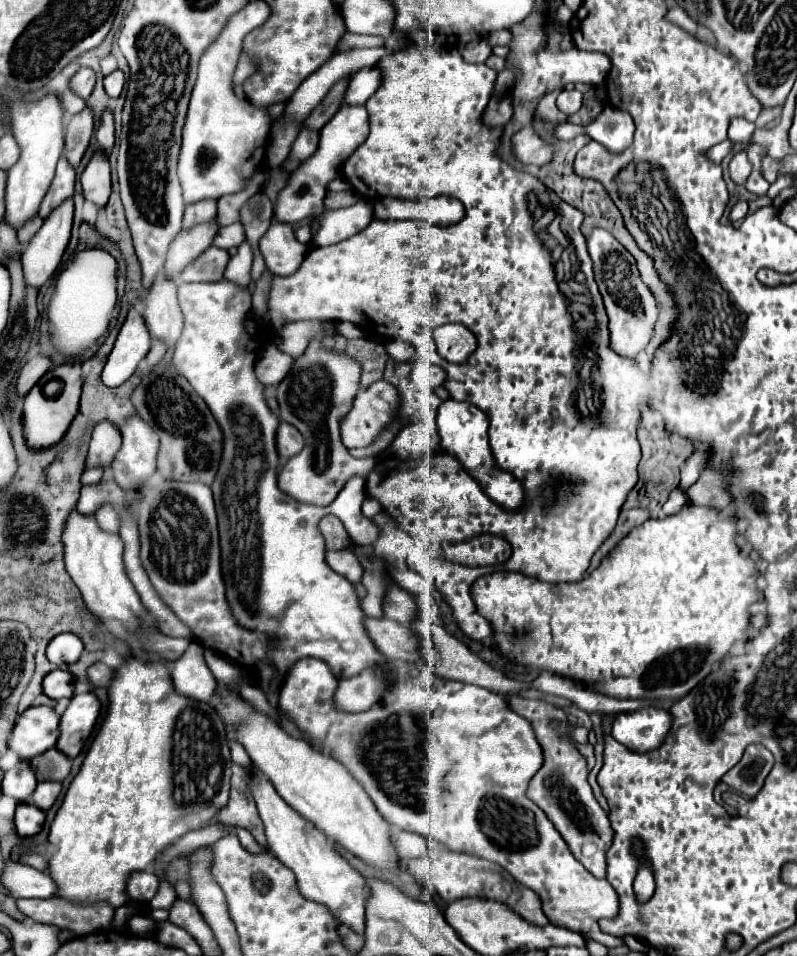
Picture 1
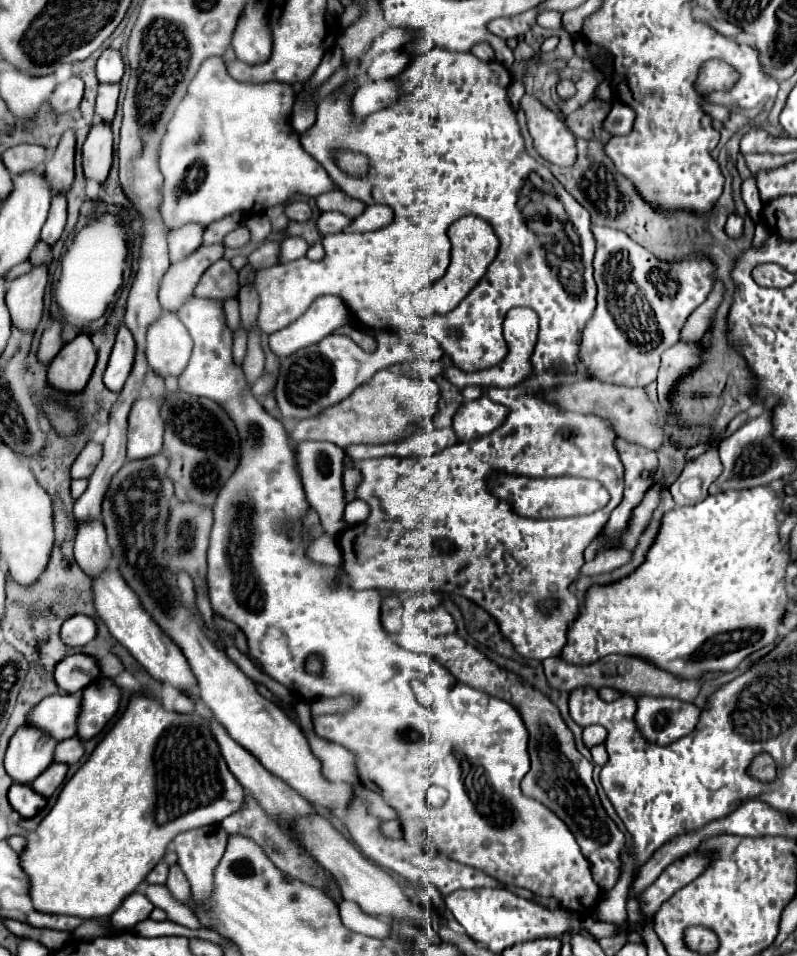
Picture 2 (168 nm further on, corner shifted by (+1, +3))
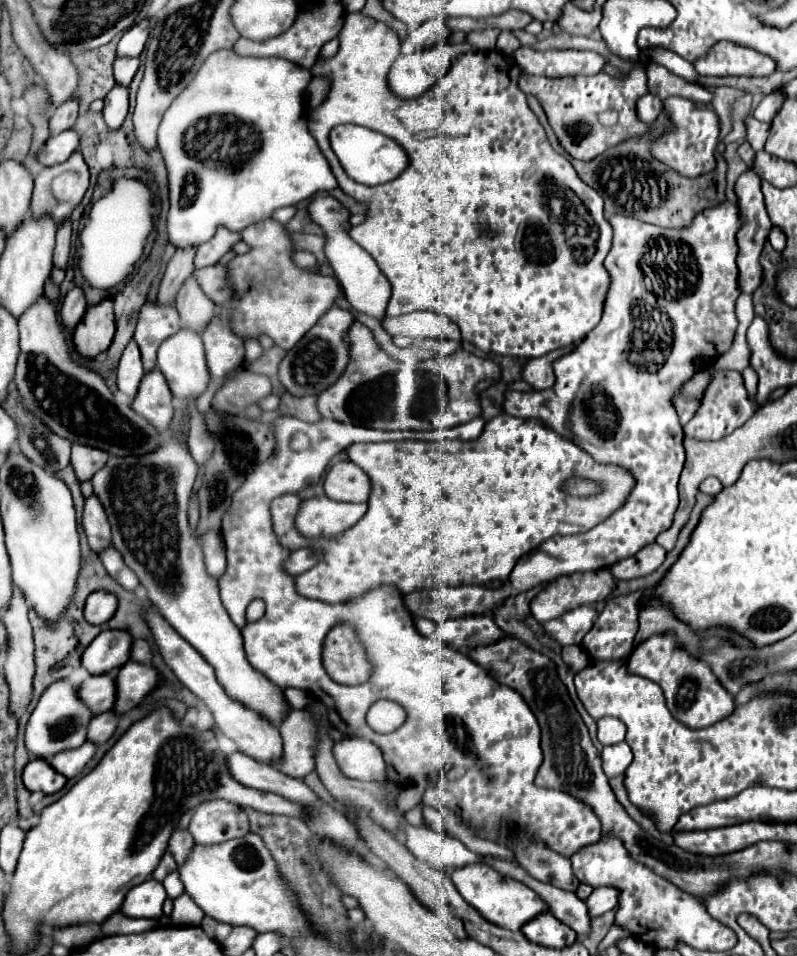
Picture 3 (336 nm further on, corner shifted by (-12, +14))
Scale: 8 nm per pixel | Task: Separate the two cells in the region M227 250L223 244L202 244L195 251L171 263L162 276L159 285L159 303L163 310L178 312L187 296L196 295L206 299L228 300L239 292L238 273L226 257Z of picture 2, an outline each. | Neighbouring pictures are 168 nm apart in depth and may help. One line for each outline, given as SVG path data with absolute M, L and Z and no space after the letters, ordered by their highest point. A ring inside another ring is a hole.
M202 244L195 251L171 263L159 285L159 303L163 310L178 312L183 300L191 296L208 266L227 255L223 244Z
M222 256L202 273L193 295L206 299L228 300L239 292L238 273L239 271L232 267L230 259Z

